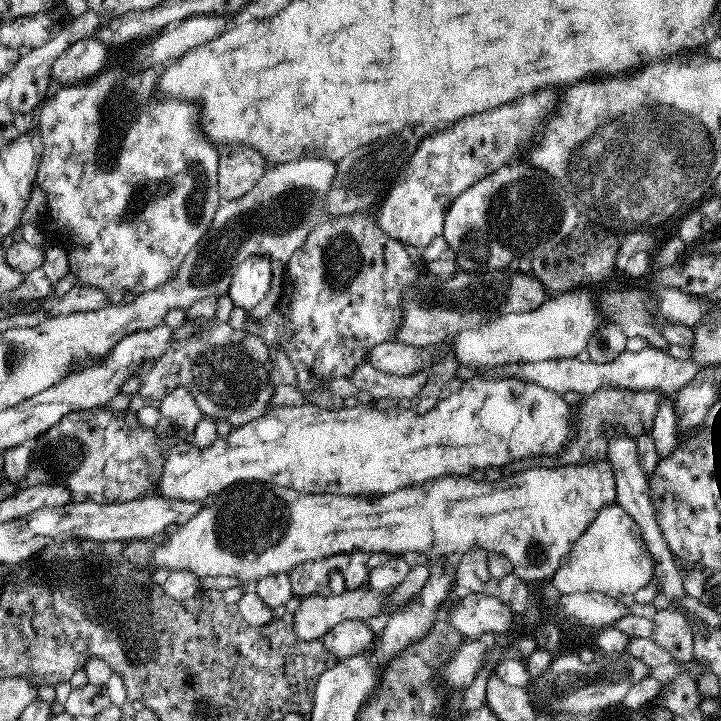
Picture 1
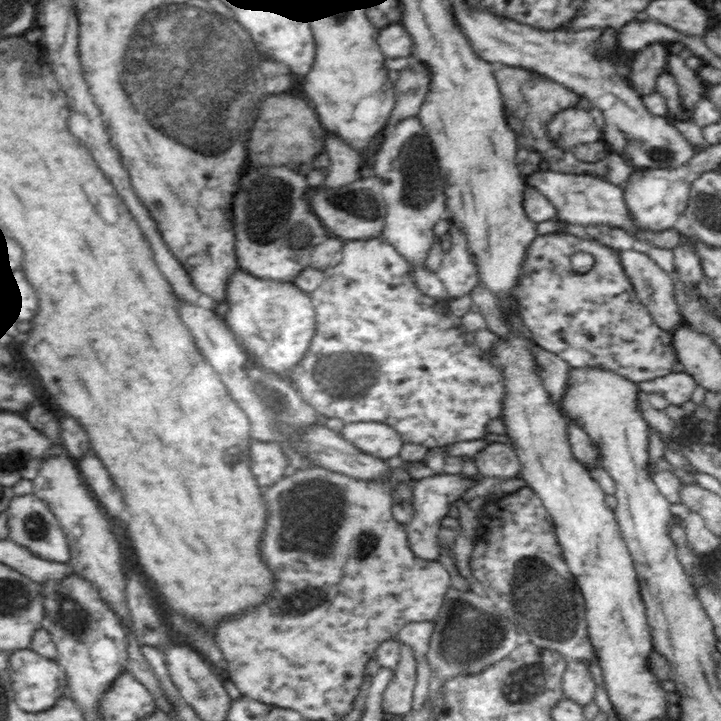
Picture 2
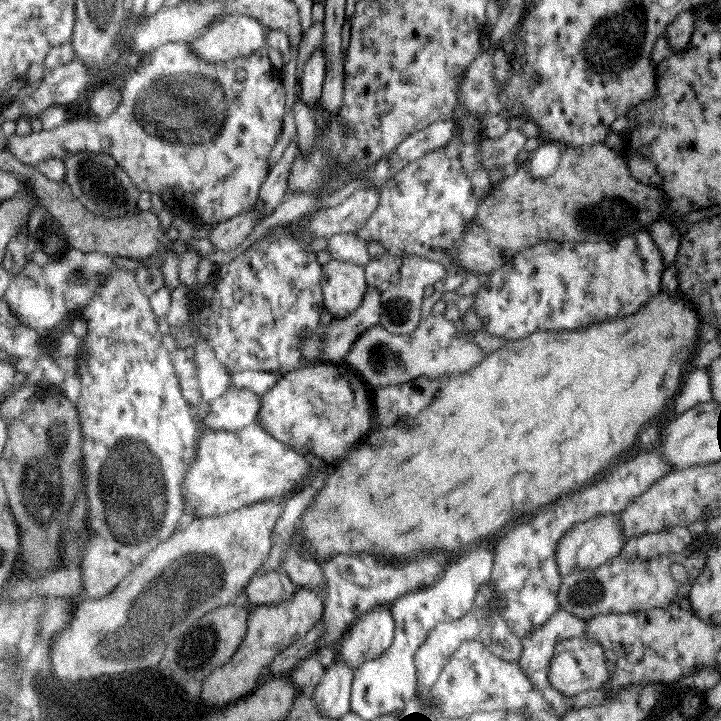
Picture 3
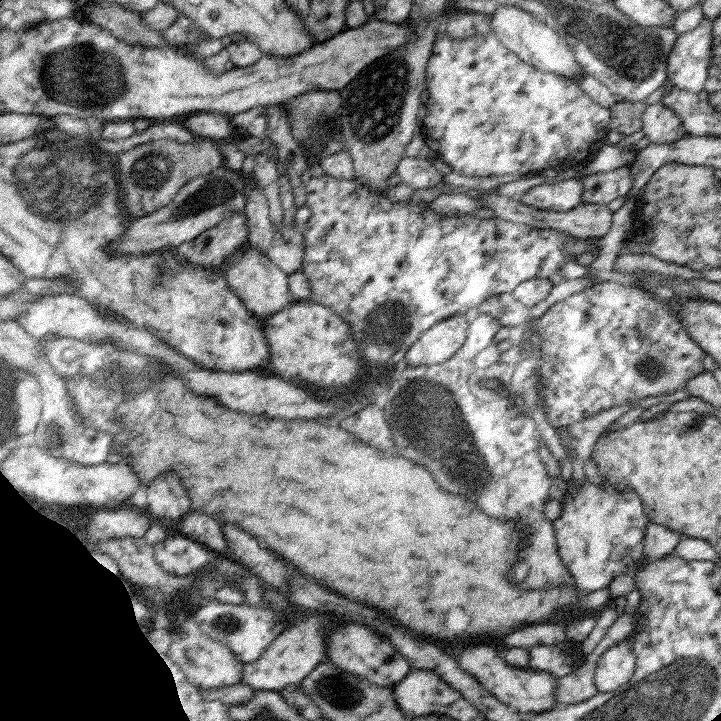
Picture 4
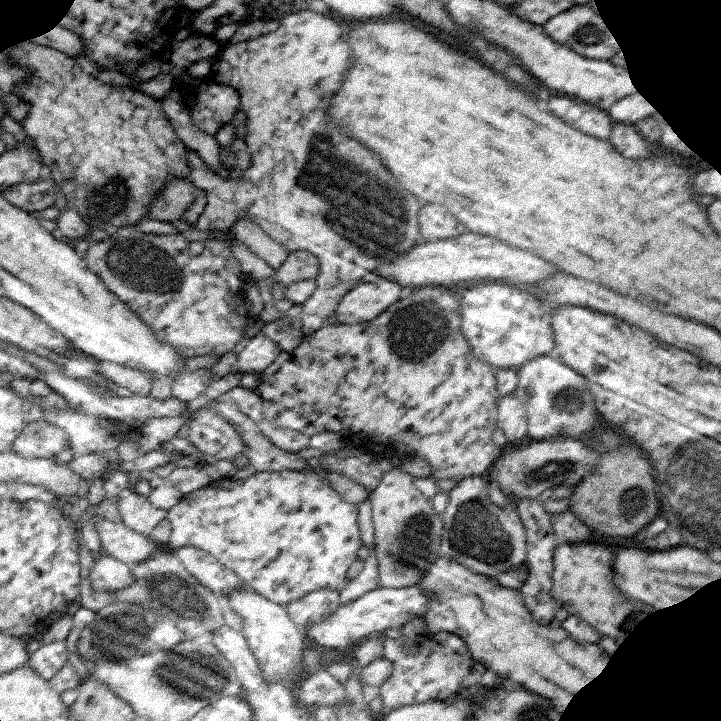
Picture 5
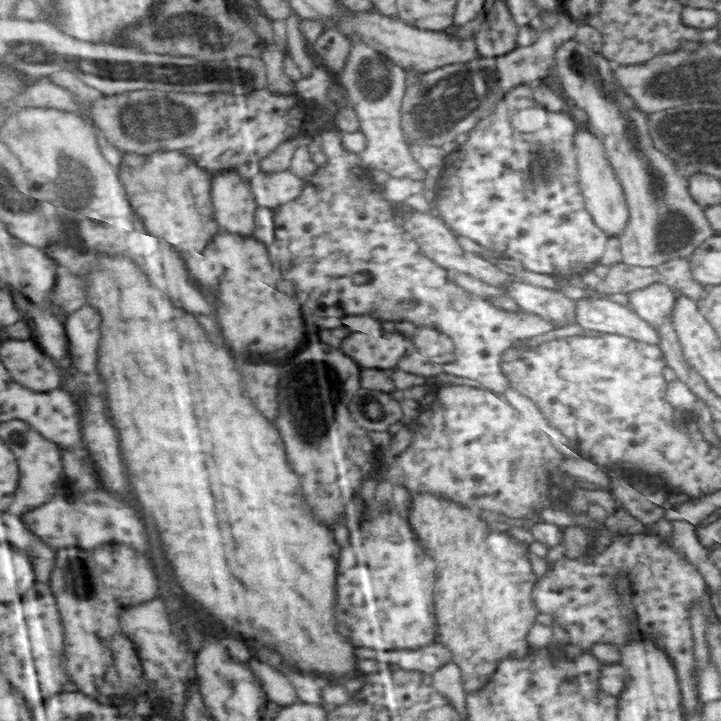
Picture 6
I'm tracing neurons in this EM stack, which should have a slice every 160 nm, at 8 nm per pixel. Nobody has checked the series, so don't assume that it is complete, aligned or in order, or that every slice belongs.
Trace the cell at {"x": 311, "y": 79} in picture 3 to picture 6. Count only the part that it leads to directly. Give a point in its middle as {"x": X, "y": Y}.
{"x": 604, "y": 316}

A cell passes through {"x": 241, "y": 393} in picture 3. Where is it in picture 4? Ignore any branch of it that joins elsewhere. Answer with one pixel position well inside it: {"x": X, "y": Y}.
{"x": 264, "y": 288}

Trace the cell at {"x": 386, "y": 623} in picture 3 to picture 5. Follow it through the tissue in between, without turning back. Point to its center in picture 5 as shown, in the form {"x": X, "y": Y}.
{"x": 629, "y": 109}

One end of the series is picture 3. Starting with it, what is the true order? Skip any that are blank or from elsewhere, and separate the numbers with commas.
3, 6, 4, 5, 2, 1

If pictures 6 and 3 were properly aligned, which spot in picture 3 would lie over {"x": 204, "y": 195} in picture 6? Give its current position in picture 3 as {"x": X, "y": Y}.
{"x": 209, "y": 446}

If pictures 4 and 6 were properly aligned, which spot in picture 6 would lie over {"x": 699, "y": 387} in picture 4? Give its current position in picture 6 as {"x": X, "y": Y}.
{"x": 542, "y": 546}

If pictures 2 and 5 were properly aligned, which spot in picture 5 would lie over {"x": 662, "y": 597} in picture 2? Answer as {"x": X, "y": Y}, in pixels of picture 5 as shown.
{"x": 39, "y": 333}

